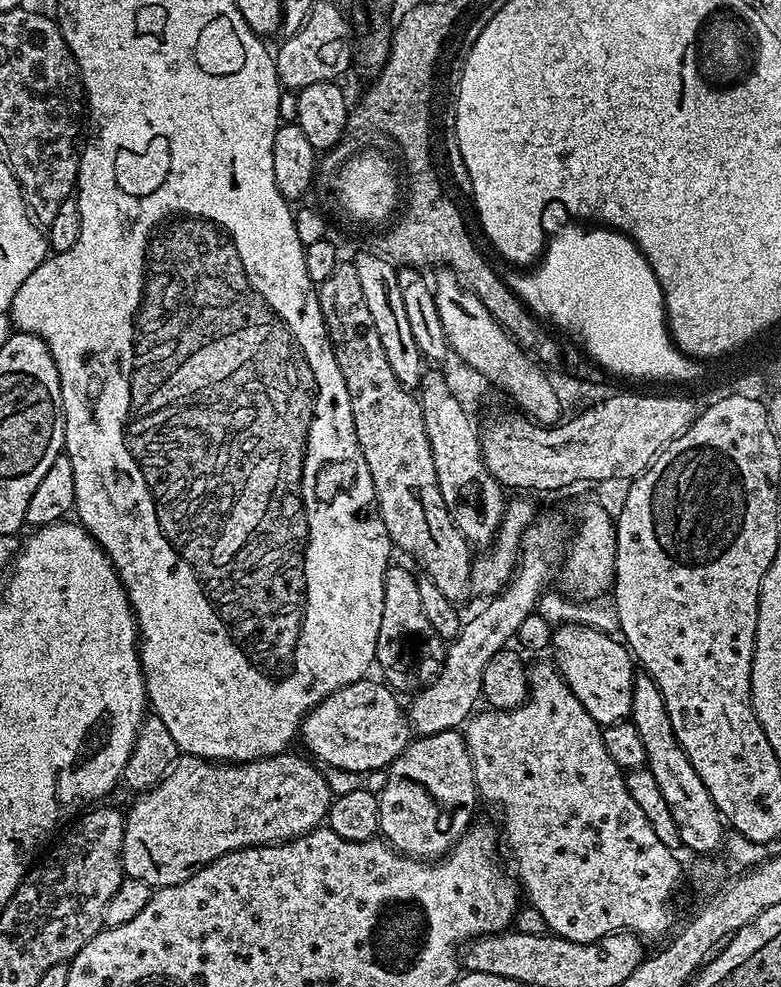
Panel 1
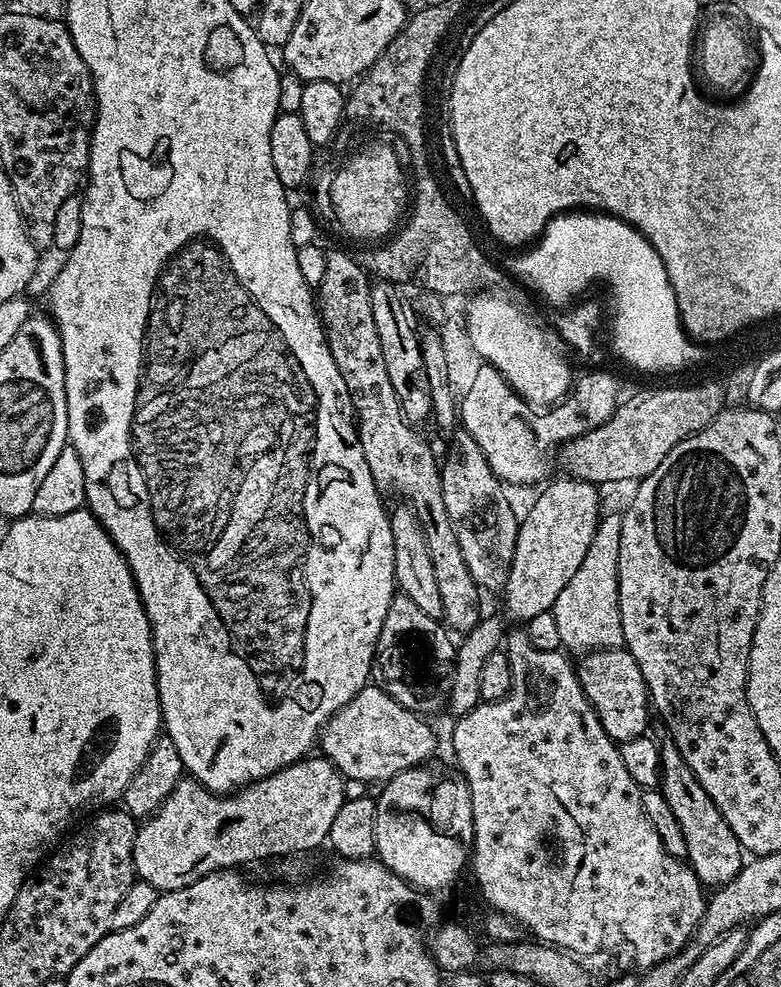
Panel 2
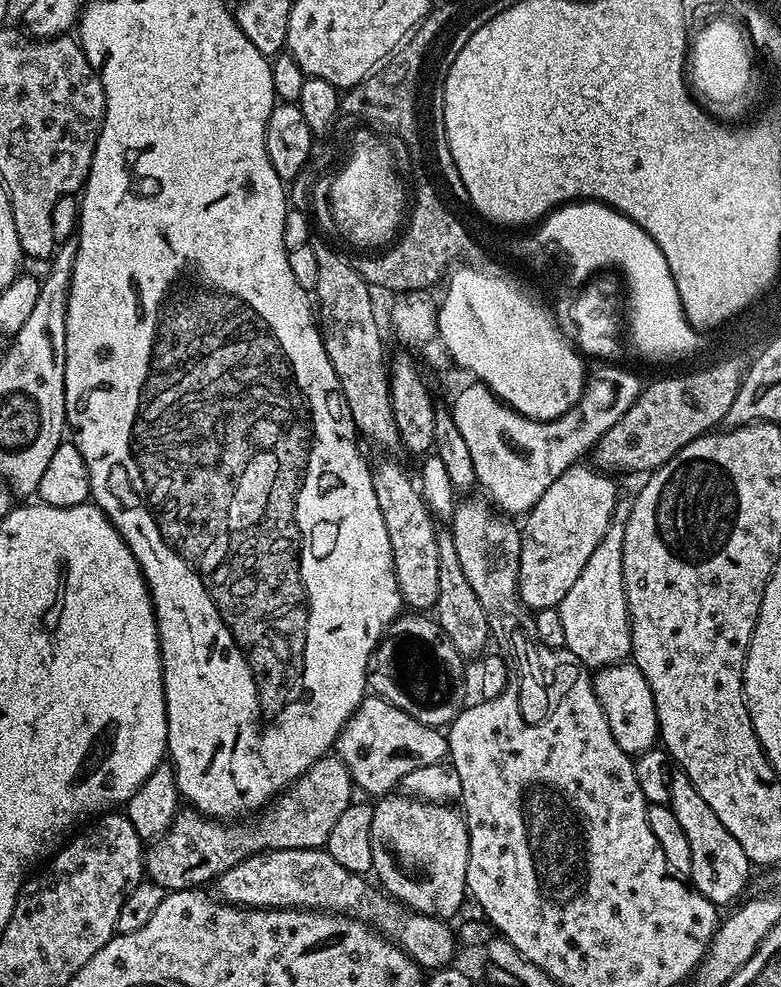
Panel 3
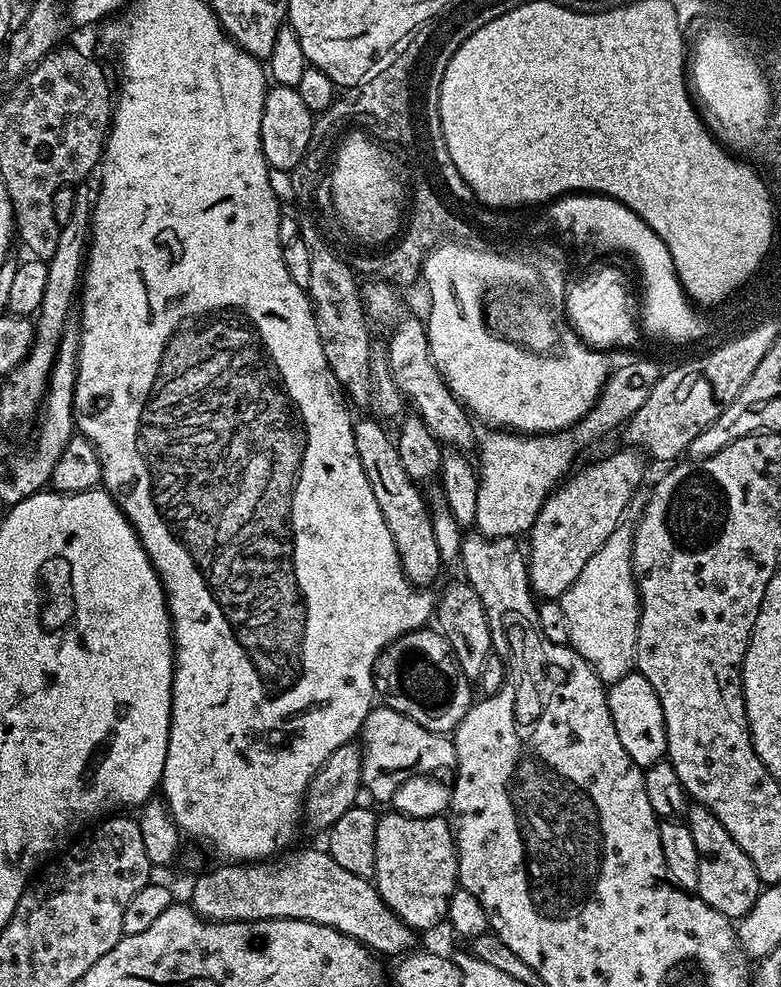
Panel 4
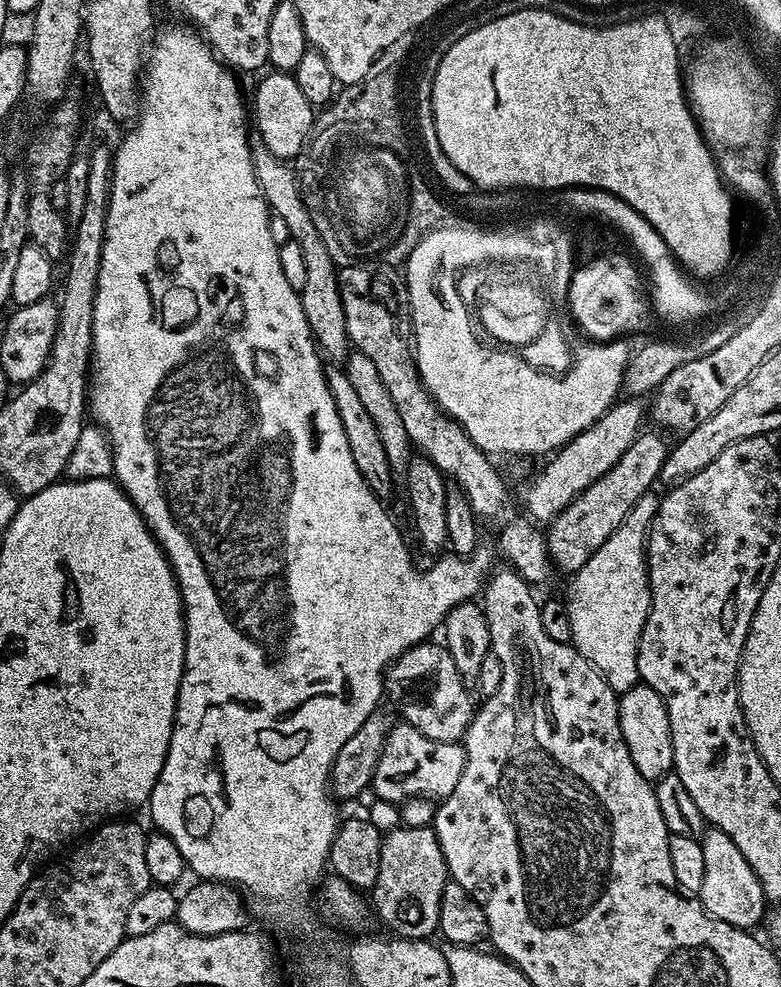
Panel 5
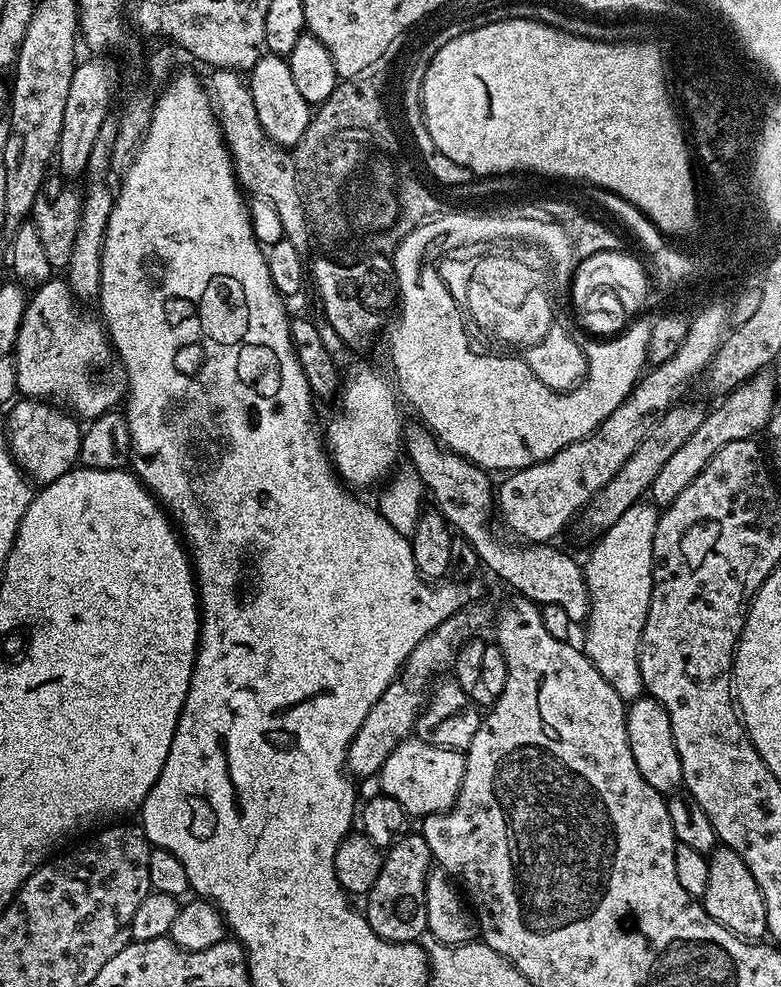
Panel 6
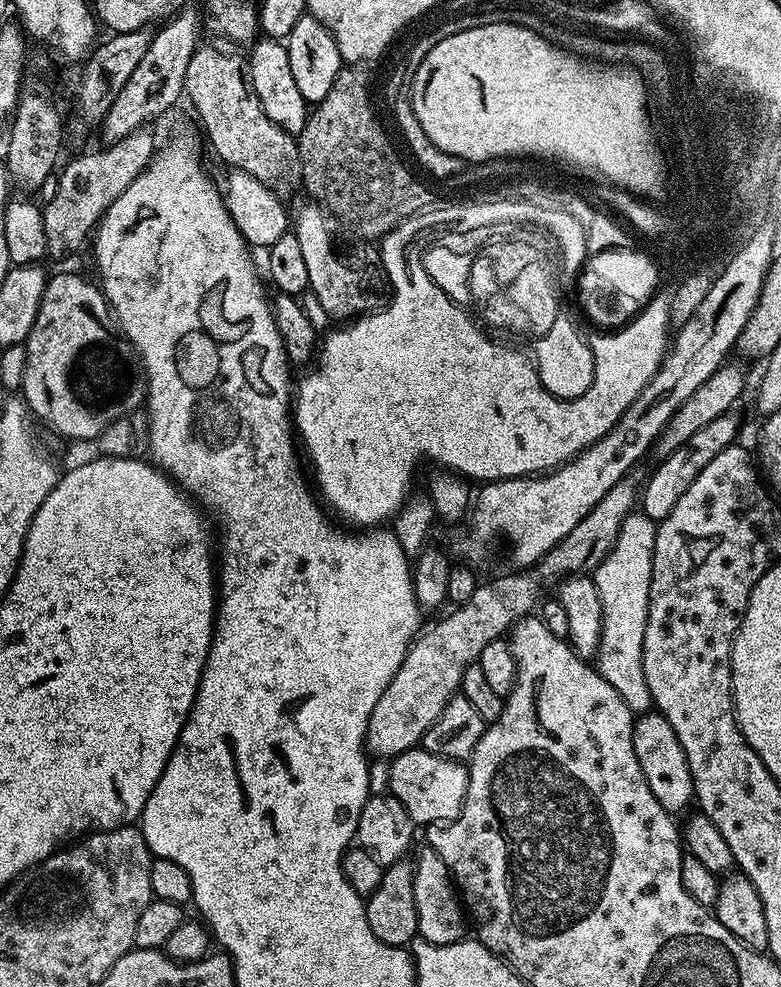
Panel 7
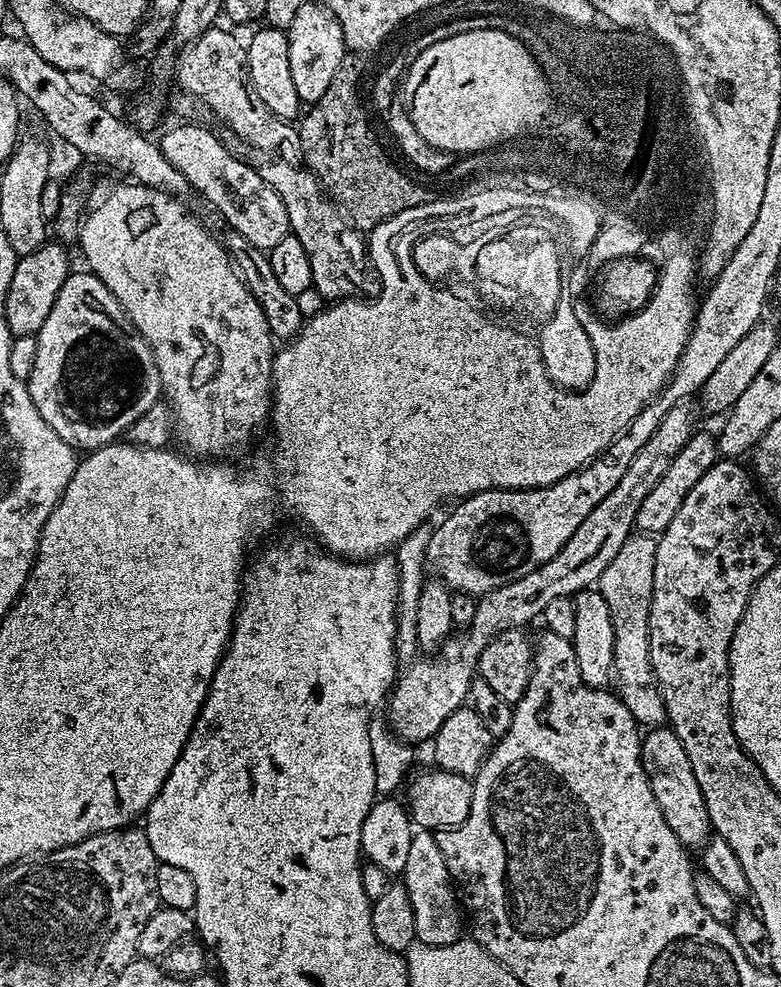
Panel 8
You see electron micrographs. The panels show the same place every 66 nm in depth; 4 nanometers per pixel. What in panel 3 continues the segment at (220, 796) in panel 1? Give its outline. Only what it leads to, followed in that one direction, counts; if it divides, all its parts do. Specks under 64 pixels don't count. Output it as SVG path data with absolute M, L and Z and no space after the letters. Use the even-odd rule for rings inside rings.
M329 754L315 760L263 809L262 814L239 822L225 822L195 810L177 811L166 831L147 849L144 866L147 879L166 890L194 888L215 881L226 870L238 866L255 852L279 848L324 848L334 822L350 804L352 775L342 758ZM264 815L264 816L260 816ZM253 819L253 820L252 820ZM153 847L153 848L152 848Z

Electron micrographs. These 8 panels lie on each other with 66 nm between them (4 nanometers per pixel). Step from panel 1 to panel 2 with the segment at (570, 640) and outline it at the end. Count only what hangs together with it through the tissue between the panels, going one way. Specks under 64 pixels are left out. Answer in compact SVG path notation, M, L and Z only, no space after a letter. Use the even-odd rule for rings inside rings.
M601 648L599 652L590 652L578 664L580 685L602 722L602 730L611 740L623 742L645 735L648 728L650 701L648 687L638 670L638 662L628 653L627 648Z

